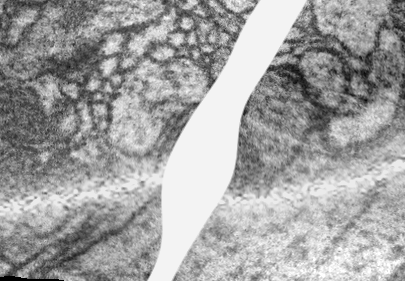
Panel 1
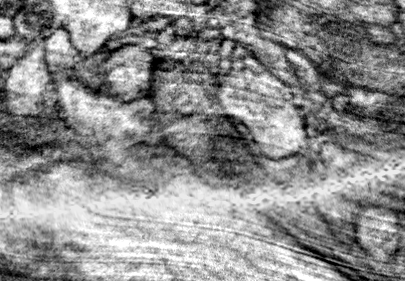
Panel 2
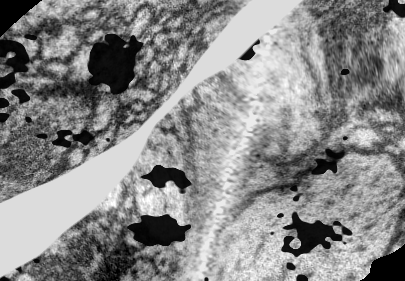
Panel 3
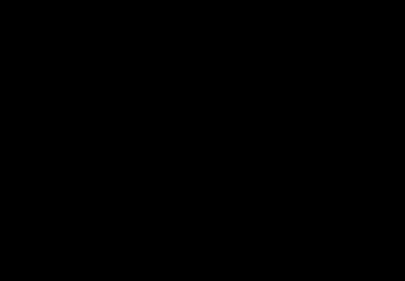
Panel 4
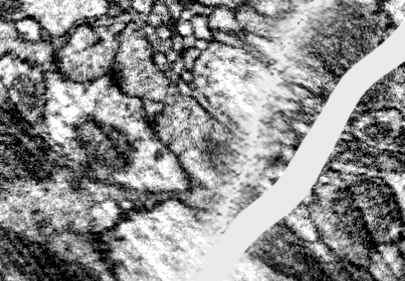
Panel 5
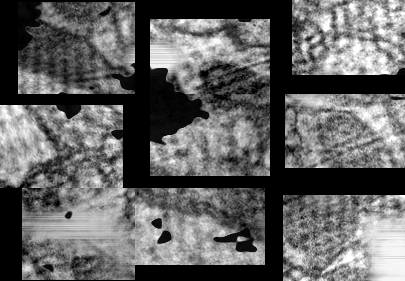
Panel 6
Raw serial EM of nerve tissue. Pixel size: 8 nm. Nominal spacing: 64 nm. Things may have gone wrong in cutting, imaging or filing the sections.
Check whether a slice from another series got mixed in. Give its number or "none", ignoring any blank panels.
none

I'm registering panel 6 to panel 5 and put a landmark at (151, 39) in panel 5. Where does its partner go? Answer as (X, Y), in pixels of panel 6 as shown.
(108, 171)

